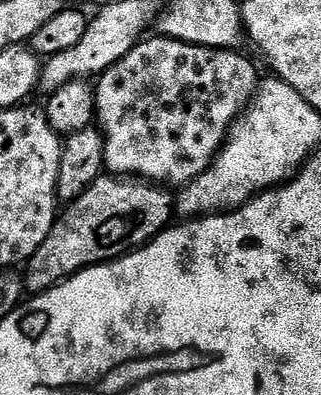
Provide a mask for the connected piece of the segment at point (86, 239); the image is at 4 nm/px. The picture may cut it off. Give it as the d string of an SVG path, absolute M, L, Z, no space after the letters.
M117 176L98 178L78 202L66 209L69 210L66 214L64 211L46 242L28 259L29 275L25 278L25 286L30 295L45 294L91 266L115 262L148 246L170 225L175 214L174 195L164 194L161 190L164 189L153 184L138 184Z

